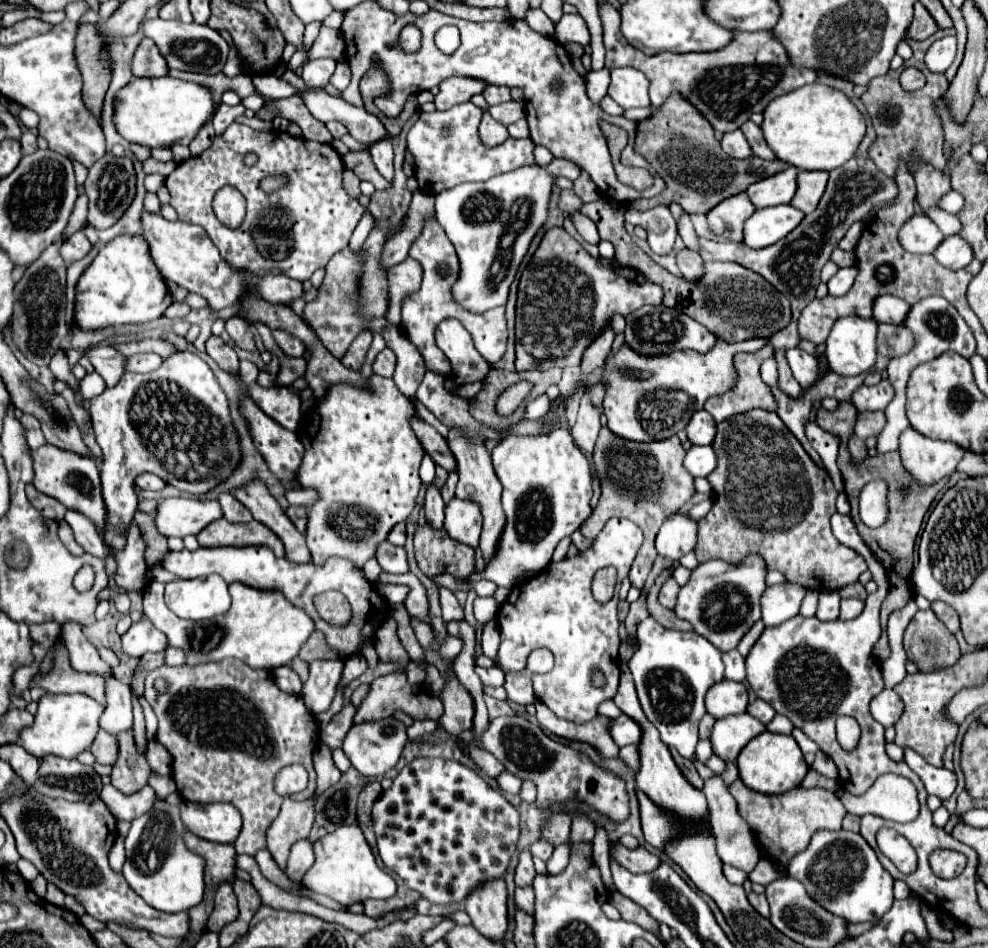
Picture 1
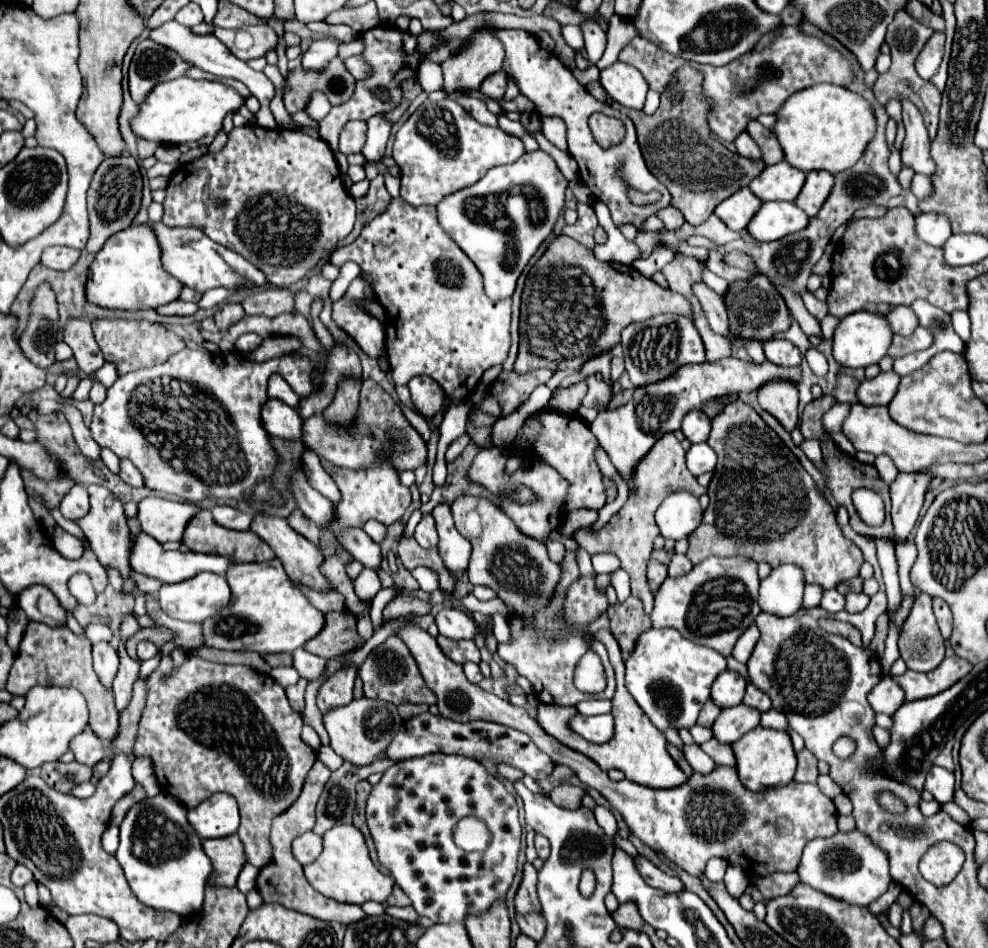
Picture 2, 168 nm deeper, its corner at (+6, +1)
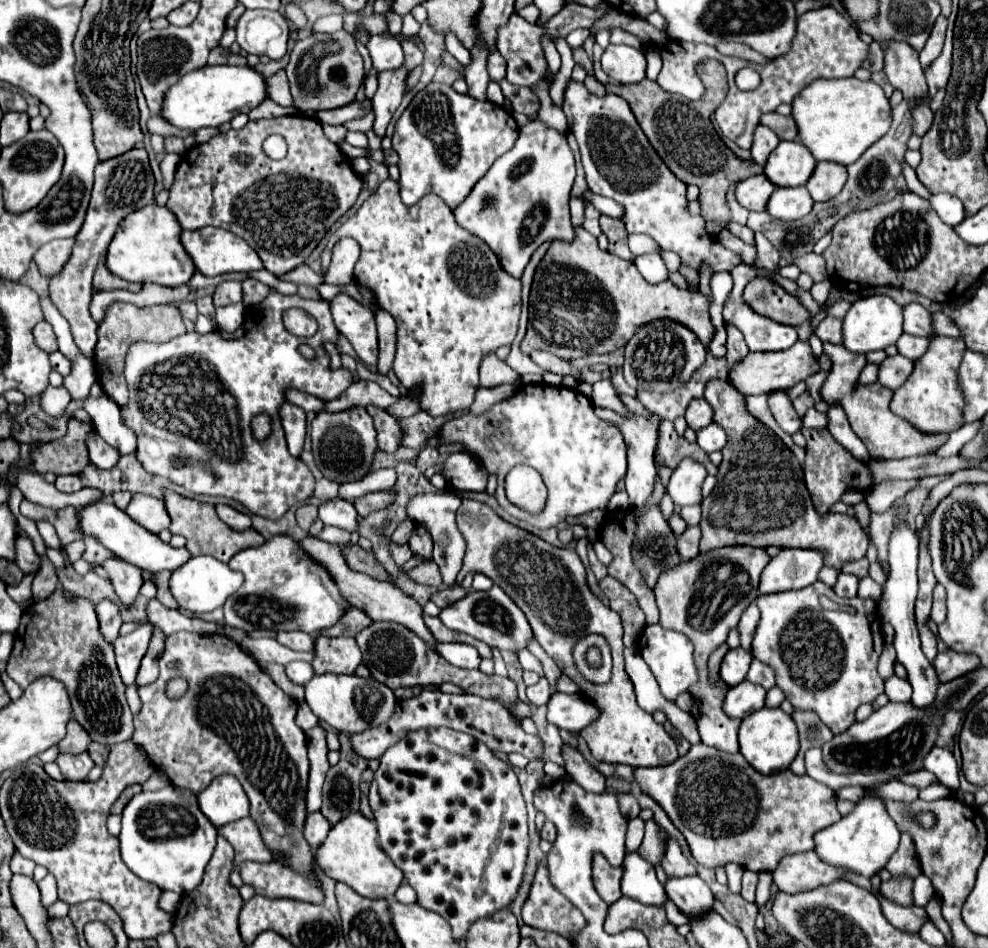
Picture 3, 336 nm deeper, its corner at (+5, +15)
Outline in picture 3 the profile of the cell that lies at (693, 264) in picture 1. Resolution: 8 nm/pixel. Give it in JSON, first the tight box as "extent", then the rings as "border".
{"extent":[727,326,749,372],"border":[[[727,326],[727,372],[737,362],[741,362],[747,354],[749,354],[749,348],[747,348],[741,332],[737,332],[733,326]]]}

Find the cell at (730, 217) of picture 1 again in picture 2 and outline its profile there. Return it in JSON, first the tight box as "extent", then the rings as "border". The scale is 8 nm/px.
{"extent":[714,190,760,232],"border":[[[738,190],[736,194],[732,194],[732,198],[726,198],[724,202],[720,202],[720,206],[716,206],[714,214],[730,228],[736,232],[742,232],[750,218],[754,216],[754,212],[760,208],[760,200],[748,190]]]}

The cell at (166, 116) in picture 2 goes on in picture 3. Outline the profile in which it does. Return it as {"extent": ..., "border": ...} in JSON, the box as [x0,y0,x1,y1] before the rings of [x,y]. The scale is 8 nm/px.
{"extent":[163,66,267,130],"border":[[[205,66],[185,74],[165,94],[163,118],[173,126],[185,130],[199,130],[205,126],[221,126],[231,122],[237,114],[249,114],[255,106],[267,100],[267,78],[251,66]]]}

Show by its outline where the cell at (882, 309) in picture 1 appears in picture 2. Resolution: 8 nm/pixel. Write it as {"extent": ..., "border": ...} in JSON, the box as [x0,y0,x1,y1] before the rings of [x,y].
{"extent":[886,306,918,336],"border":[[[892,306],[890,312],[886,314],[886,320],[890,328],[902,336],[910,336],[918,326],[918,318],[910,306]]]}

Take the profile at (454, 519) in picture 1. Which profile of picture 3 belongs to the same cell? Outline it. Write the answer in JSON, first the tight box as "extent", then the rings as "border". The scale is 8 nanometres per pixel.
{"extent":[405,490,465,586],"border":[[[451,490],[417,494],[405,506],[407,516],[415,524],[423,524],[425,530],[429,532],[429,536],[433,540],[433,560],[437,562],[437,566],[441,570],[443,584],[447,584],[447,586],[455,584],[455,578],[457,578],[457,572],[461,570],[461,562],[463,562],[463,554],[465,554],[465,540],[455,524],[455,514],[457,514],[459,506],[461,506],[461,498]]]}

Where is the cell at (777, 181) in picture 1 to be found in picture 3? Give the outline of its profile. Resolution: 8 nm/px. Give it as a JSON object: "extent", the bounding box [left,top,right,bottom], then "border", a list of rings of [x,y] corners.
{"extent":[765,142,817,186],"border":[[[779,142],[765,164],[765,176],[775,186],[803,186],[815,170],[817,160],[801,142]]]}

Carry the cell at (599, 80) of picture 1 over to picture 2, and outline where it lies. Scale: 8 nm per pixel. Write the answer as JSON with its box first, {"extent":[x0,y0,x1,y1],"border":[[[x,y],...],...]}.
{"extent":[596,14,636,70],"border":[[[612,14],[612,22],[608,22],[608,24],[610,24],[610,28],[608,28],[608,46],[606,46],[606,52],[604,52],[602,60],[596,64],[598,70],[604,70],[610,64],[614,64],[618,60],[618,50],[636,36],[634,24],[626,18],[622,18],[622,16],[618,16],[618,14]]]}

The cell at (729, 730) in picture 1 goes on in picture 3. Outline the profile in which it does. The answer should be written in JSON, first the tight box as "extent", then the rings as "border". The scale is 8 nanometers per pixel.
{"extent":[723,680,767,718],"border":[[[743,680],[741,684],[729,688],[723,702],[723,712],[729,718],[745,718],[751,712],[765,706],[765,692],[767,690],[761,688],[759,684]]]}

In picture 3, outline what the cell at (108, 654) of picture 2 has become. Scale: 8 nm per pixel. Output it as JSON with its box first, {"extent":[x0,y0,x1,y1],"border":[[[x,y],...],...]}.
{"extent":[97,598,121,642],"border":[[[105,598],[97,604],[97,616],[101,622],[101,634],[105,636],[107,642],[115,642],[115,638],[119,636],[119,626],[121,626],[121,614],[119,614],[119,606]]]}

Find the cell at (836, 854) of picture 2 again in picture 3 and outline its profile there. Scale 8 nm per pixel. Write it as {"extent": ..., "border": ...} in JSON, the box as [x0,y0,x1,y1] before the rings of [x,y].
{"extent":[815,798,899,878],"border":[[[861,798],[853,812],[843,816],[837,824],[815,834],[815,850],[817,854],[833,866],[851,868],[857,874],[871,878],[879,870],[885,868],[887,860],[899,846],[899,830],[891,816],[887,816],[885,804],[881,798]]]}

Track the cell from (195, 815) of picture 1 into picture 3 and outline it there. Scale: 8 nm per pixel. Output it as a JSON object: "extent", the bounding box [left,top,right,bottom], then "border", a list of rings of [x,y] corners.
{"extent":[197,776,249,828],"border":[[[235,776],[215,778],[197,798],[201,812],[215,828],[249,816],[249,798]]]}

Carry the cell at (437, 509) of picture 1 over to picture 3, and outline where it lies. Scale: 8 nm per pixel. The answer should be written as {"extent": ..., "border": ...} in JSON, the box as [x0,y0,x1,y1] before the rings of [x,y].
{"extent":[409,526,431,562],"border":[[[417,526],[417,528],[413,530],[413,534],[411,534],[411,540],[409,540],[409,548],[411,548],[413,556],[421,558],[423,562],[431,560],[431,538],[427,536],[425,528]]]}

